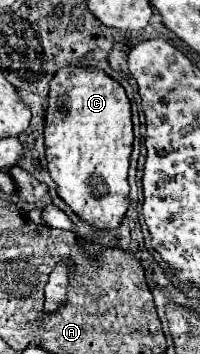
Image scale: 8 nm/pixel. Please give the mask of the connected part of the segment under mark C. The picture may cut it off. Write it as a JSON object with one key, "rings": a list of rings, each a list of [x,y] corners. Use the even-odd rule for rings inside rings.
{"rings":[[[70,65],[52,77],[44,115],[48,171],[68,207],[98,229],[120,225],[128,209],[128,165],[132,153],[132,105],[124,87],[106,71]]]}

